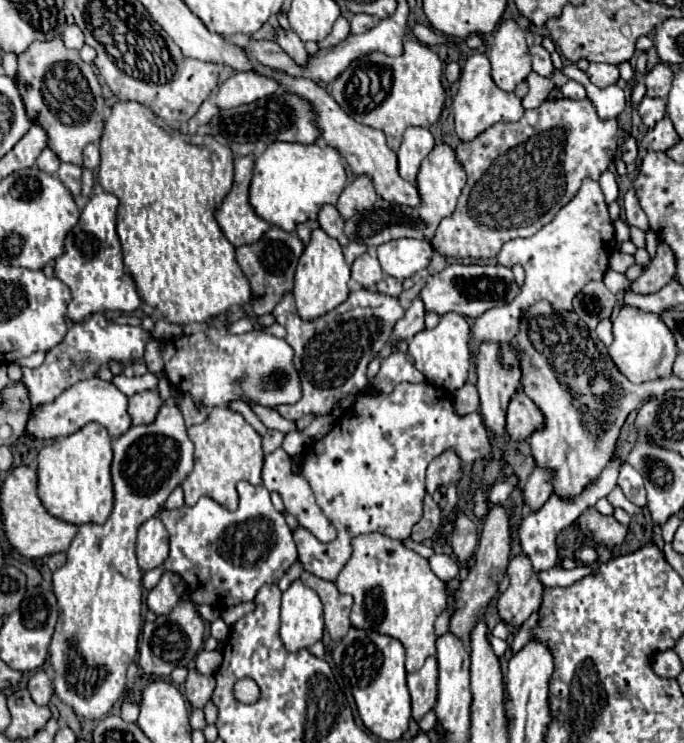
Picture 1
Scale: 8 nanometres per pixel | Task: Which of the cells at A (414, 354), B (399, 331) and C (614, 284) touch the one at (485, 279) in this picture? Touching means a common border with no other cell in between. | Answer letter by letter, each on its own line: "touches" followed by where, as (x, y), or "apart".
A: touches (455, 312)
B: touches (422, 303)
C: apart

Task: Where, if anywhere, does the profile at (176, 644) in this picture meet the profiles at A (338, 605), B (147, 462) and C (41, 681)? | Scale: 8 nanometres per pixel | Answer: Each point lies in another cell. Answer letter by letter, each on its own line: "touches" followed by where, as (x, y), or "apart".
A: apart
B: touches (138, 640)
C: apart

